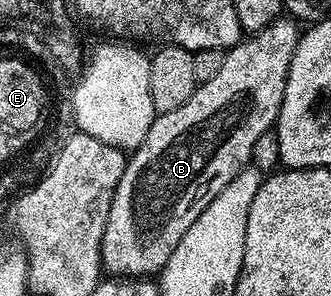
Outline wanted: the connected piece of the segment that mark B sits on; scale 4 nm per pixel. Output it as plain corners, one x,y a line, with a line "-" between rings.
282,16
276,18
267,28
256,31
236,46
230,47
225,55
223,68
219,68
219,76
215,76
215,80
200,83
196,92
191,96
191,100
187,100
187,104
179,104
179,108
175,108
175,112
158,114
154,118
143,144
138,150
134,150
128,155
125,171
115,188
115,196
111,200
111,212
107,212
107,228
103,228
103,240
101,241
101,264
106,275
116,276
121,280
145,280
150,276
160,275
167,260
171,260
171,252
175,252
179,240
183,240
183,236
187,236
191,224
195,224
195,220
199,220
203,208
207,208
207,204
211,204
211,200
215,200
215,196
219,196
219,192
223,192
223,188
227,188
227,184
231,184
231,180
235,180
235,176
240,170
244,170
246,166
250,165
255,140
259,140
259,136
263,136
263,132
273,130
277,124
279,108
283,104
283,88
287,84
289,61
295,52
299,37
299,29
297,30
296,25
298,26
298,23
292,17

